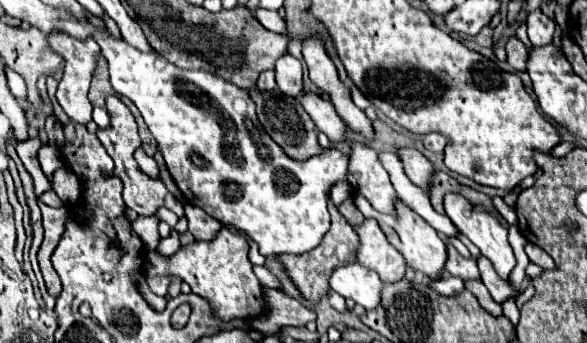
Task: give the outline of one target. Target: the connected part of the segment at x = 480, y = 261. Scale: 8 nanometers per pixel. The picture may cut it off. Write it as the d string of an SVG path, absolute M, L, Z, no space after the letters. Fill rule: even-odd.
M479 255L479 257L477 257L477 265L479 265L479 271L481 271L481 281L483 281L483 285L489 289L491 297L493 297L497 303L503 301L503 295L507 295L507 297L511 295L511 285L509 285L509 281L501 279L501 277L495 273L495 269L493 269L493 265L491 265L491 261L489 261L487 257Z

